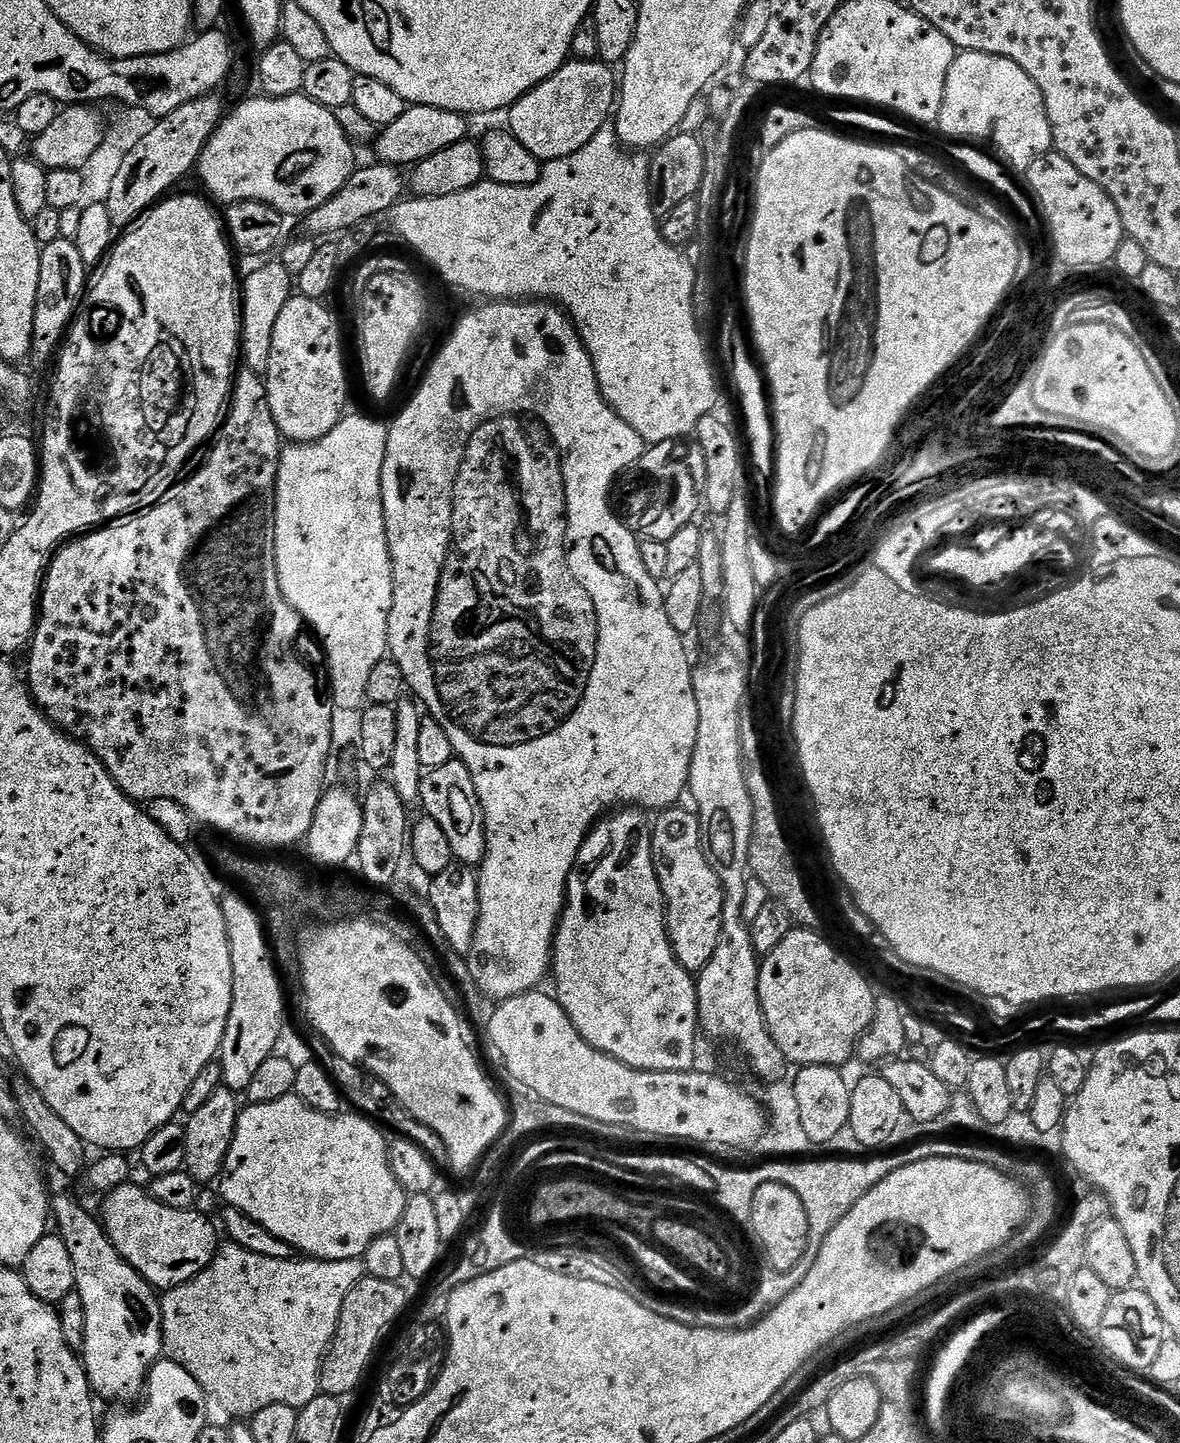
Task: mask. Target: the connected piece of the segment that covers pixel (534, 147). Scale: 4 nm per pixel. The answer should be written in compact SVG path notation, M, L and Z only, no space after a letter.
M600 60L567 61L550 78L532 88L508 110L508 130L541 162L580 150L611 117L618 96L618 78Z

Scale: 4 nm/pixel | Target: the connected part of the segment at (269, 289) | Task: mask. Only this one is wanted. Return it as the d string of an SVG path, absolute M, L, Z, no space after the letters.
M278 262L256 268L242 280L242 303L240 305L240 352L242 364L249 372L267 377L270 366L270 346L274 346L274 326L282 306L294 294L294 277Z

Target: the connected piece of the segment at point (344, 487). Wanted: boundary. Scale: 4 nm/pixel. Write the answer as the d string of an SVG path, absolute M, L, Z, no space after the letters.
M348 414L322 439L308 444L292 442L280 453L276 479L278 586L289 606L318 637L330 673L333 705L344 712L359 709L367 701L370 674L389 655L388 615L394 578L382 506L382 462L386 462L388 430L389 425L380 420Z

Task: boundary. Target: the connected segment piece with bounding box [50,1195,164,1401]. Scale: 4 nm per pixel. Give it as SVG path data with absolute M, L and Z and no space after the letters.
M53 1195L50 1200L50 1212L54 1217L55 1227L56 1224L60 1227L60 1239L66 1242L66 1250L70 1250L70 1258L76 1271L75 1291L82 1298L82 1306L86 1310L82 1363L88 1372L88 1383L92 1385L93 1393L101 1401L132 1400L136 1395L139 1397L145 1391L149 1370L161 1359L164 1350L161 1297L152 1285L147 1284L118 1254L118 1250L104 1232L103 1223L97 1217L95 1220L74 1197Z

